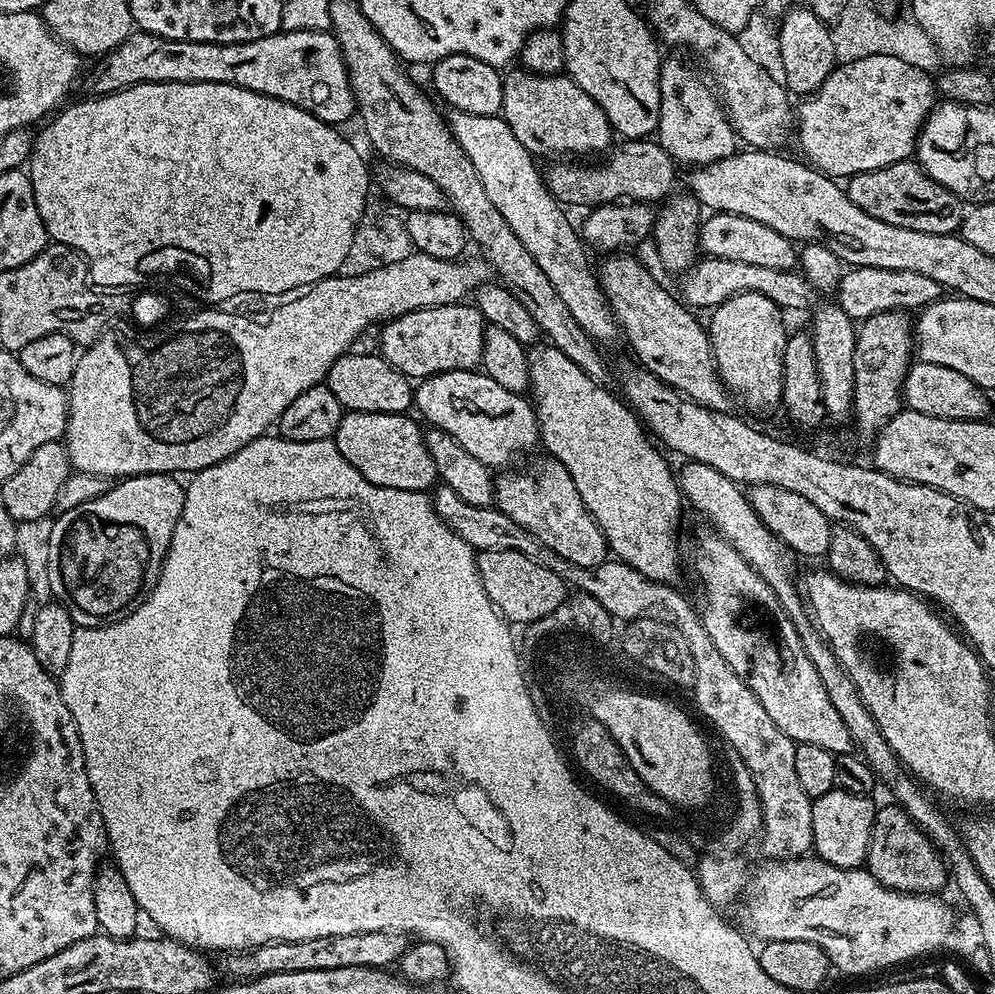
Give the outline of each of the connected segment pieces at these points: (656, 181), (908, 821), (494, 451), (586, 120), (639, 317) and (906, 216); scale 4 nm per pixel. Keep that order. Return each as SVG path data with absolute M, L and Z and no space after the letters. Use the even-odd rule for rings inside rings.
M652 138L625 139L621 148L611 149L612 157L597 168L575 168L575 163L560 162L556 172L547 173L546 183L553 196L565 206L588 204L599 206L627 198L632 202L663 201L673 191L676 182L677 161Z
M895 803L877 807L870 850L866 861L867 872L882 886L895 892L936 894L950 880L948 865L930 837Z
M450 370L419 381L414 388L414 408L429 420L431 427L446 430L458 446L474 454L490 470L511 465L508 463L519 452L537 447L540 438L535 407L521 393L498 386L482 370Z
M509 71L507 73L509 76L503 77L500 111L504 121L510 126L510 130L514 130L514 138L518 138L518 142L522 142L522 146L526 146L526 150L532 153L533 157L576 158L572 156L588 156L591 152L602 151L604 147L607 149L613 143L611 140L612 136L614 137L614 129L612 123L606 118L602 106L598 106L598 102L594 102L594 98L590 98L590 94L586 94L586 90L582 90L582 86L575 84L571 76L567 74L539 76L536 72L519 71Z
M612 254L607 258L600 270L598 268L598 281L623 339L628 339L633 354L640 359L637 361L647 372L688 399L727 413L730 393L716 373L716 359L712 357L705 325L701 321L699 324L691 316L692 312L675 296L676 301L632 254Z
M915 159L900 160L878 170L859 172L847 181L850 202L866 214L887 224L909 228L914 234L953 234L963 225L965 201L938 182L931 180Z

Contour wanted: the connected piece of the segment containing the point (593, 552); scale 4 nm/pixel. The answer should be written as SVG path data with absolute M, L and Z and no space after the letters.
M544 458L541 464L528 464L517 472L504 470L495 477L495 507L505 512L522 530L534 534L538 542L550 546L556 554L574 562L574 566L598 566L606 559L606 545L600 527L586 510L574 478L558 461Z

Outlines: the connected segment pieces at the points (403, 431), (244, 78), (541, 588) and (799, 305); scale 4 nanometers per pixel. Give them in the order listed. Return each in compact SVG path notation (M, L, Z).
M345 411L334 437L342 458L374 486L427 493L438 480L436 463L428 449L425 429L416 428L410 417L399 412Z
M294 30L275 32L272 36L263 36L254 42L237 44L215 44L214 42L178 42L155 36L149 32L133 31L132 35L114 50L99 57L96 68L96 92L107 94L129 88L132 84L161 84L169 80L179 84L194 82L218 82L242 86L254 90L263 96L273 96L282 102L290 102L333 126L344 126L348 119L357 115L356 99L350 86L348 71L340 53L340 47L331 31Z
M486 550L477 555L476 565L490 602L512 626L535 625L537 620L556 610L570 592L569 585L558 578L558 574L546 570L546 566L538 566L538 562L526 558L526 554L514 550Z
M703 257L696 261L685 273L681 275L683 301L692 308L705 308L711 310L729 298L744 292L759 292L770 298L782 310L809 311L815 305L817 291L797 271L774 270L773 267L755 266L748 262L733 262L730 259L714 259Z

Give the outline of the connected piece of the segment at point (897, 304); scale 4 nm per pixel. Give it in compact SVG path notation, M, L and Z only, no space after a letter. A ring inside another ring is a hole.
M860 267L849 269L842 277L836 288L836 294L844 300L852 300L852 303L843 301L841 307L850 317L855 315L855 310L860 310L860 318L868 319L872 315L886 311L920 310L943 299L946 290L940 283L924 274L918 274L914 269L893 269Z

